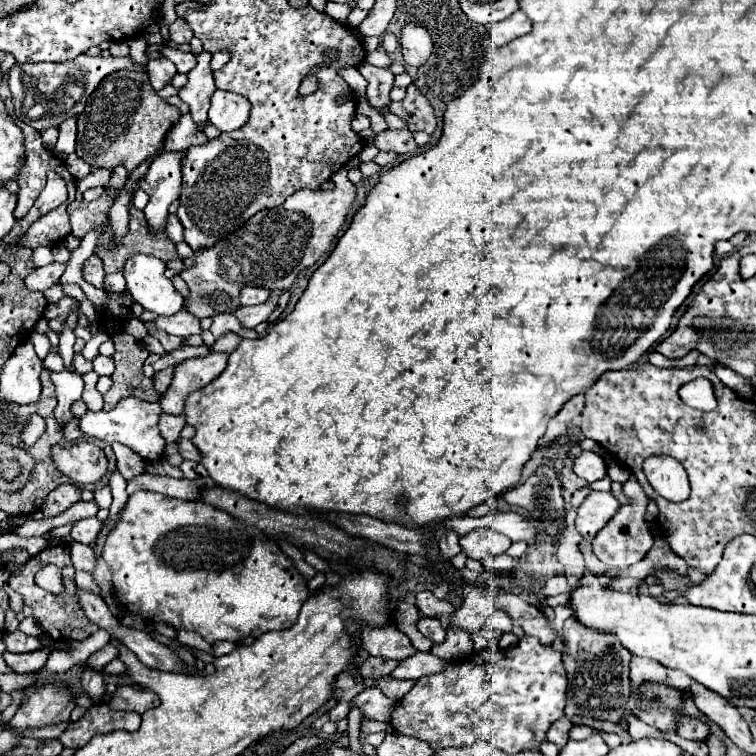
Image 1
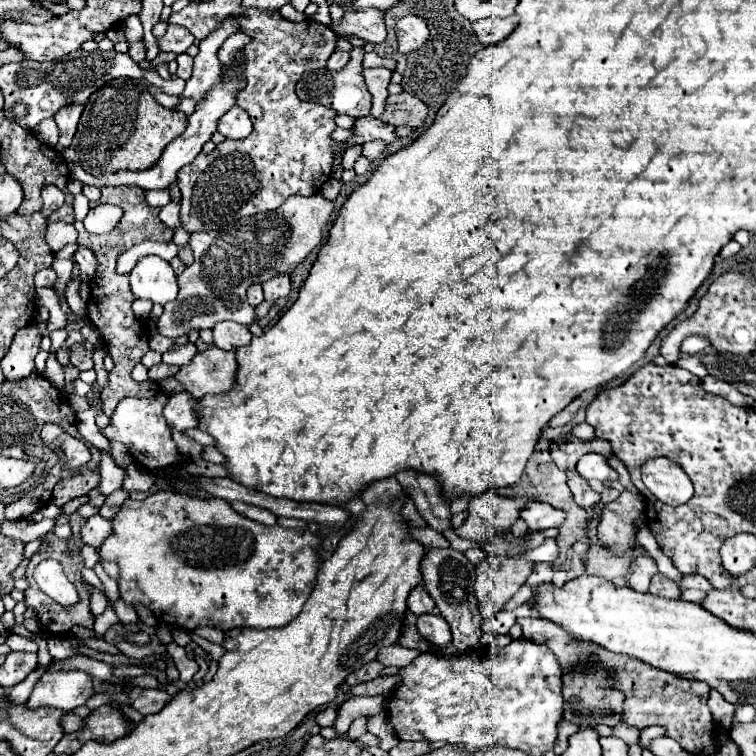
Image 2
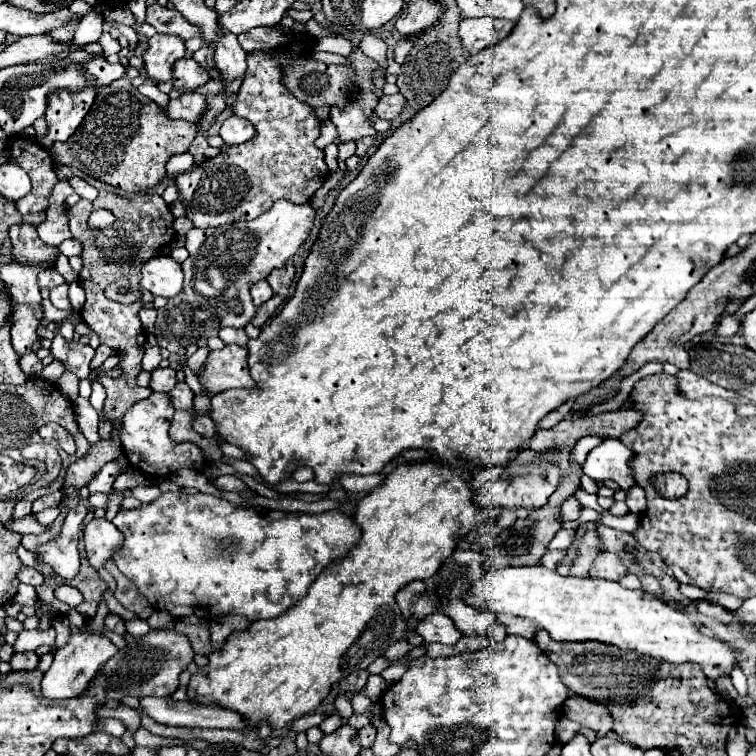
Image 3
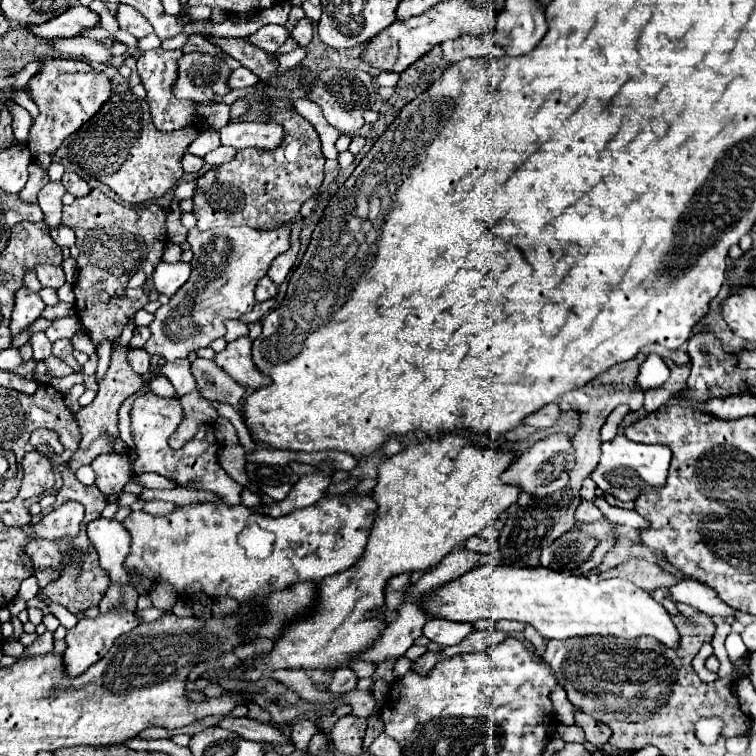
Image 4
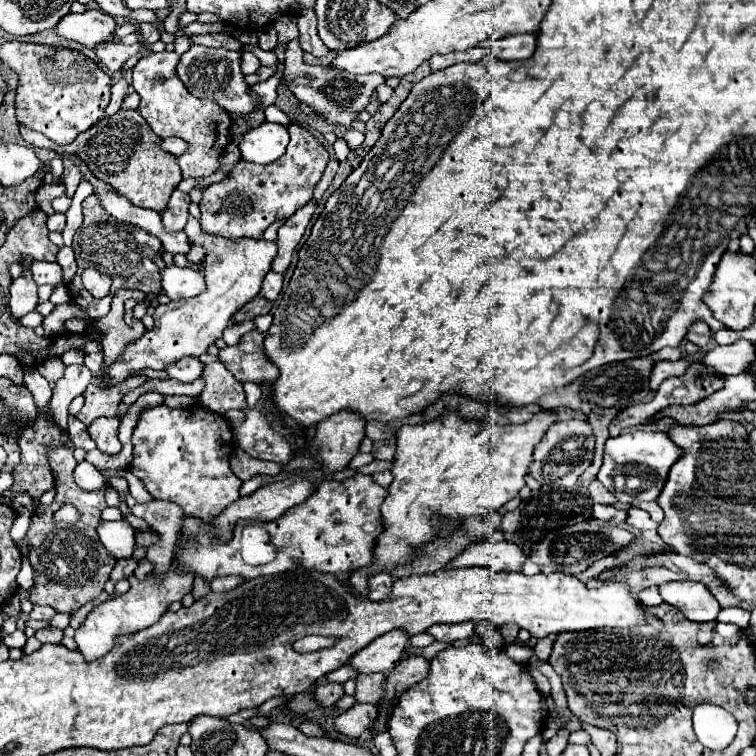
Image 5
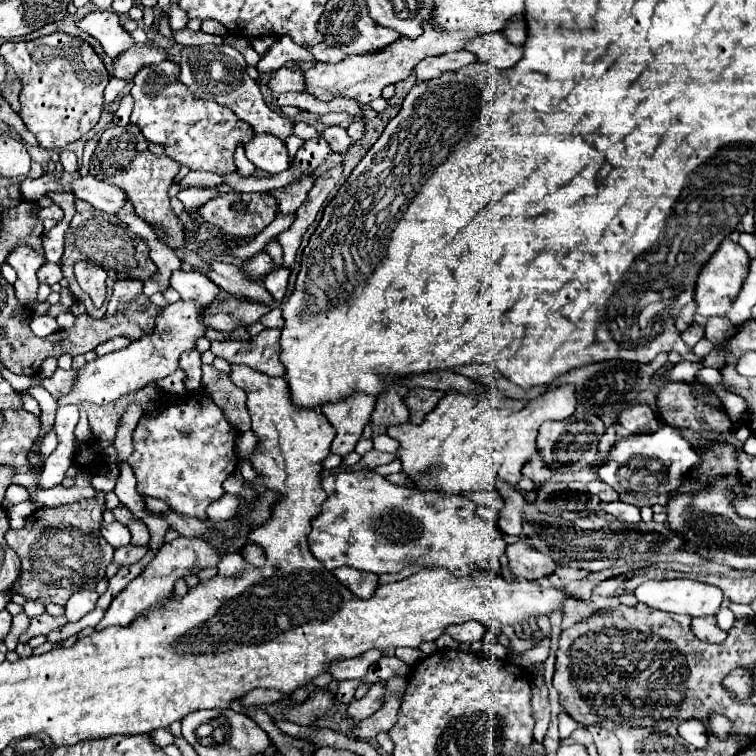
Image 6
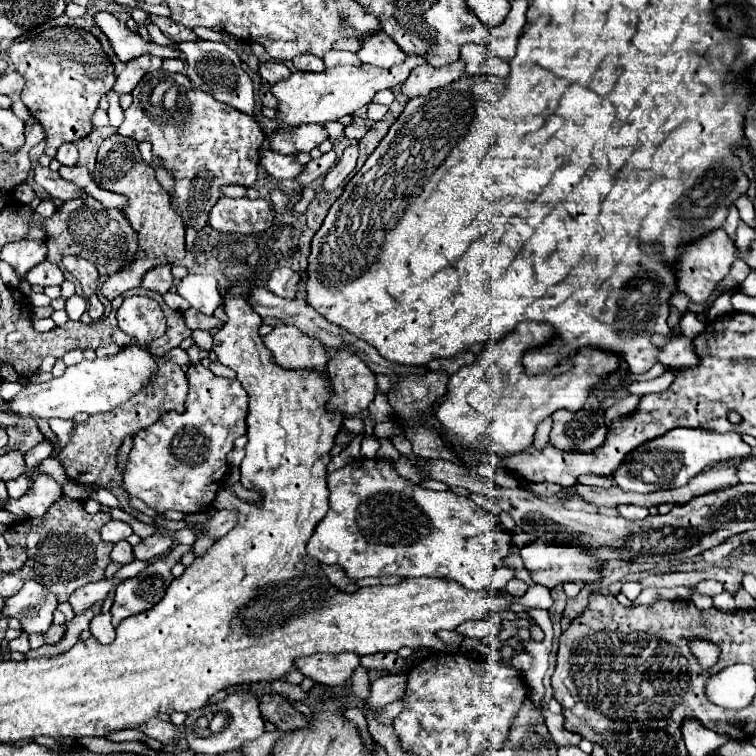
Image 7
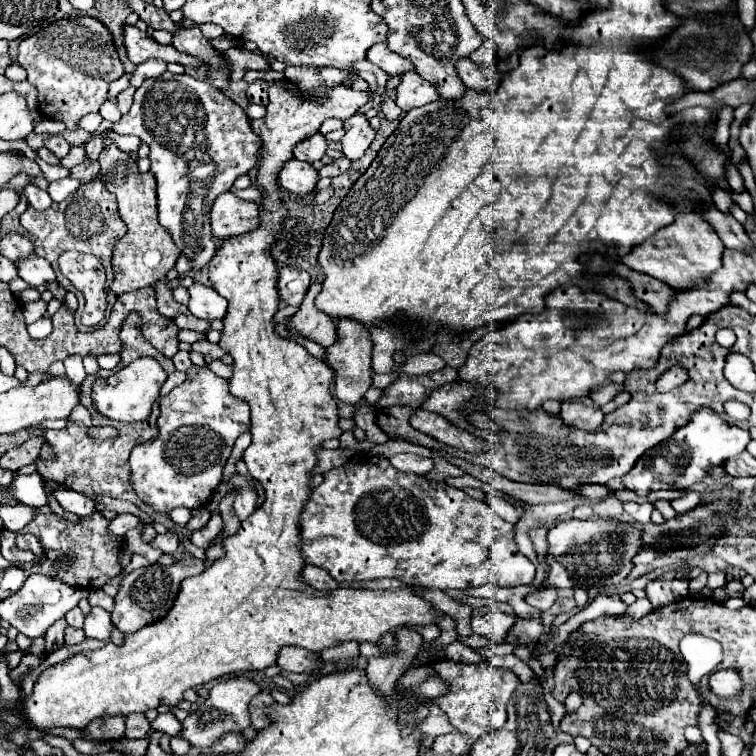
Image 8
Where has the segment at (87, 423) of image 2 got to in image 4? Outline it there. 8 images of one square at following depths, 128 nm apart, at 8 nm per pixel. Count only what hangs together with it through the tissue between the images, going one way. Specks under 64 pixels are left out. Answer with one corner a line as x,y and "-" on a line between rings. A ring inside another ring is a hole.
103,340
96,345
96,353
99,356
98,370
94,374
96,382
100,382
106,376
106,370
110,368
110,360
112,360
112,346
109,340

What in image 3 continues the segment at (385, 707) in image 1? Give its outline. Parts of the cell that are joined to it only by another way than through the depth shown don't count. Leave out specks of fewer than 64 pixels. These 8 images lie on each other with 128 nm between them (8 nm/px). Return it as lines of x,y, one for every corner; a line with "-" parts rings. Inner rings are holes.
330,714
330,716
320,724
320,728
324,730
324,734
332,734
332,732
338,730
342,724
344,724
344,718
342,718
340,714

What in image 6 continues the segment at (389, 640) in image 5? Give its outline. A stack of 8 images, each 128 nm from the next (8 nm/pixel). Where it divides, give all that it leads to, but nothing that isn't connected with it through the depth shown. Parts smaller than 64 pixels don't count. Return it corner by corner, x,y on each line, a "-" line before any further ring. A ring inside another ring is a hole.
372,648
360,656
354,656
352,660
340,660
340,664
332,664
330,674
334,676
334,680
348,680
348,678
364,678
368,668
372,664
376,664
380,658
388,656
384,650

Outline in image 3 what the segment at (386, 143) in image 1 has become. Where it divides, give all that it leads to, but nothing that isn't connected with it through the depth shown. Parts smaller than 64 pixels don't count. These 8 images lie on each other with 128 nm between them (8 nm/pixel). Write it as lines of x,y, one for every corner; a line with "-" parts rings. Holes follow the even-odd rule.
356,90
356,96
352,96
350,106
330,110
330,120
338,128
340,142
360,140
364,136
376,136
378,134
374,130
374,126
370,124
374,98
378,98
378,96
372,90
-
328,144
324,148
324,154
326,154
326,164
330,172
336,172
338,170
338,144

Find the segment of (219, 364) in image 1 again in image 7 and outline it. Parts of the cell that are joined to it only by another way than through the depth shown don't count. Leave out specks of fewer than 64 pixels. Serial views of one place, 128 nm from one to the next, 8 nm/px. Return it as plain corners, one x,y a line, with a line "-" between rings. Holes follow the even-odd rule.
276,326
262,340
272,354
272,360
282,368
322,368
328,362
326,348
318,340
302,334
296,326
-
194,330
194,332
192,332
192,338
194,338
194,342
196,342
200,348
204,348
204,350
212,352
214,340
212,340
210,332
206,332
206,330

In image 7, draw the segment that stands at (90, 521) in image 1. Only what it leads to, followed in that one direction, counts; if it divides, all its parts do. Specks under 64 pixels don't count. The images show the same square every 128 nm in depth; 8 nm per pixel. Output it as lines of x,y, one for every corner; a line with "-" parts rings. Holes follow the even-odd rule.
110,520
110,522
102,528
102,540
112,542
112,544
126,540
130,534
132,534
132,528
130,528
126,522
120,522
120,520

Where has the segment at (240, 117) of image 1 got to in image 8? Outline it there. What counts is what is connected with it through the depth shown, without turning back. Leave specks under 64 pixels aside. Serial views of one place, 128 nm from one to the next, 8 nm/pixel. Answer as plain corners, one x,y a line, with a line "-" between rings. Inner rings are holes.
292,158
282,166
278,180
288,192
298,194
302,198
314,190
316,182
318,182
318,172
314,170
312,164
304,164
304,162

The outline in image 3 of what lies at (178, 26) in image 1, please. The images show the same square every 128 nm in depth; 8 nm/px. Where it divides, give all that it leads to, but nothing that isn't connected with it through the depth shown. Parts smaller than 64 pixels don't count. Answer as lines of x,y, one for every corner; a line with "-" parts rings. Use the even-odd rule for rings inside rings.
156,34
148,40
148,50
144,52
146,72
158,82
170,80
172,78
170,66
184,54
186,54
186,46
180,36

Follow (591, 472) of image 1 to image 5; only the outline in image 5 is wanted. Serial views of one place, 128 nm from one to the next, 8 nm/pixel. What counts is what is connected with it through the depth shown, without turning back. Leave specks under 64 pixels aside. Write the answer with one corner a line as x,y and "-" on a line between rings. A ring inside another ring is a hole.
636,430
630,434
620,434
606,440
604,464
598,472
598,480
620,500
620,502
640,502
656,500
666,484
668,468
680,458
682,450
664,432
644,432

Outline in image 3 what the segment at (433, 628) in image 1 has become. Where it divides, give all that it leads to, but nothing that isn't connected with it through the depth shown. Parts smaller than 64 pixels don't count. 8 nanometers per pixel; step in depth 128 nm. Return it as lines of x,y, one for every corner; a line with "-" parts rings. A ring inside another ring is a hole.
436,612
436,614
430,614
426,618
422,618
416,626
416,632
424,638
424,642
440,642
440,644
456,644
462,636
460,632
456,630
456,626
452,624
452,620
442,614
442,612

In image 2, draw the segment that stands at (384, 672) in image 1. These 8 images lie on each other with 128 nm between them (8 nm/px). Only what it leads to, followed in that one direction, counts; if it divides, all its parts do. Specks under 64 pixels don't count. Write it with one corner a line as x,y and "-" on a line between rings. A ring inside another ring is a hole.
372,660
372,662
364,664
364,668
360,668
358,672
348,674
346,684
348,684
348,686
356,686
356,684
360,684
360,682
374,680
376,676
380,676
380,672
382,672
382,670
384,670
384,664
380,664
378,660

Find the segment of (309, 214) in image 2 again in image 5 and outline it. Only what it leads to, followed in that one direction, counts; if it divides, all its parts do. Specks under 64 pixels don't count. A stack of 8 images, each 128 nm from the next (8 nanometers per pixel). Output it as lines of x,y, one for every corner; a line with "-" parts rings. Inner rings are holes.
188,218
188,224
184,228
190,244
202,246
206,250
206,256
202,260
202,274
206,278
206,292
202,292
196,298
188,298
188,300
180,300
180,302
170,302
170,304
160,304
154,312
154,328
150,332
146,332
138,342
130,344
124,354
122,360
112,364
108,370
108,376
112,378
108,384
102,386
110,386
114,382
122,382
126,380
130,374
140,374
144,368
154,368
154,370
162,370
166,364
170,364
172,360
180,360
184,356
200,356
208,350
208,346
212,346
218,338
222,338
222,330
232,322
232,316
250,300
254,300
260,292
260,284
272,264
272,258
278,254
278,242
270,242
264,238
224,238
218,234
208,234
202,232
200,222
196,218

